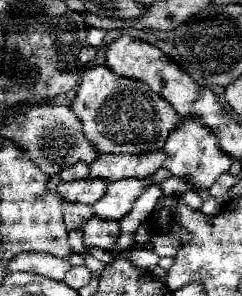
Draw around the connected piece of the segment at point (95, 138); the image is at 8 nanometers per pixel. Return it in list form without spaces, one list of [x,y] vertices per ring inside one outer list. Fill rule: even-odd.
[[[93,66],[85,72],[71,110],[83,122],[85,138],[101,154],[145,154],[163,148],[169,132],[179,126],[177,112],[173,112],[173,106],[163,96],[157,96],[141,80],[117,76],[107,66]]]

